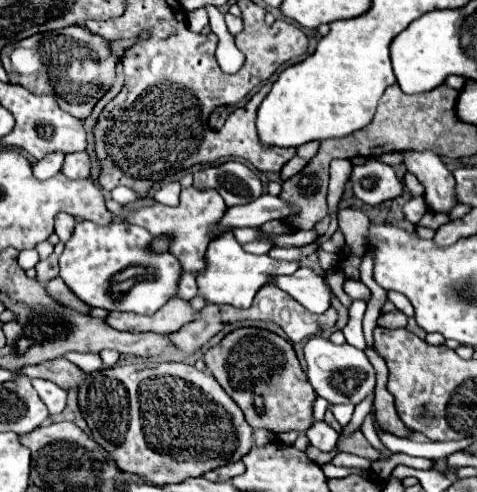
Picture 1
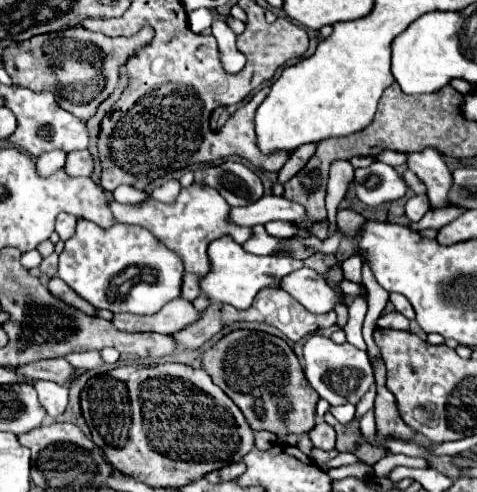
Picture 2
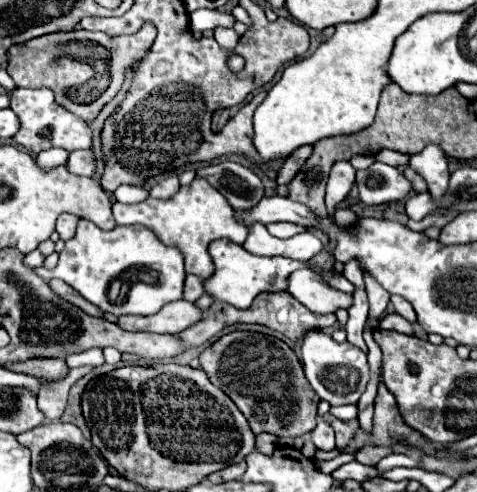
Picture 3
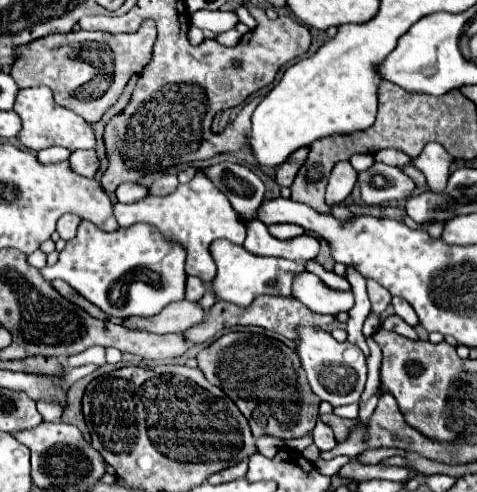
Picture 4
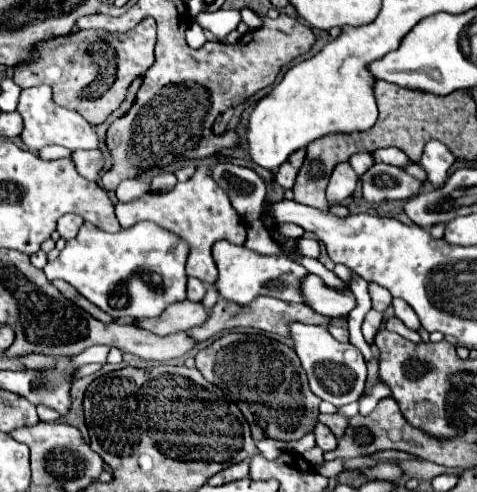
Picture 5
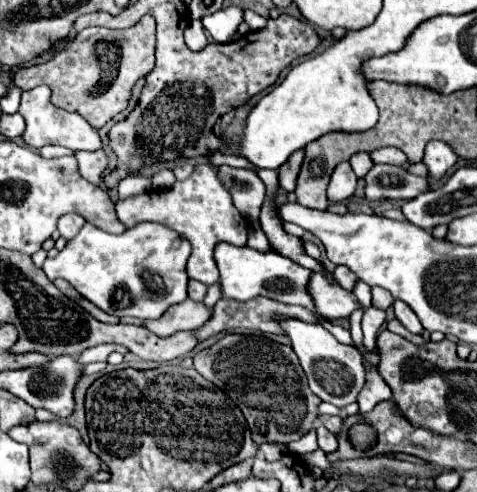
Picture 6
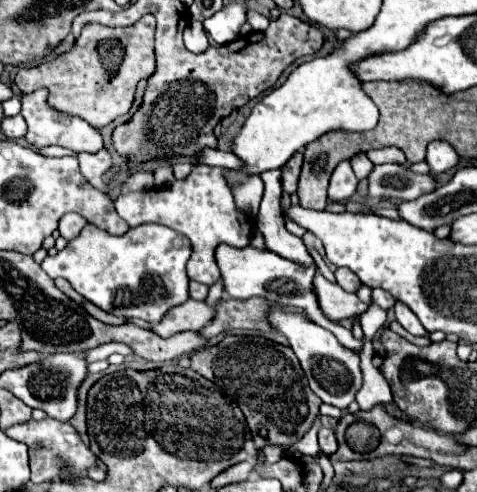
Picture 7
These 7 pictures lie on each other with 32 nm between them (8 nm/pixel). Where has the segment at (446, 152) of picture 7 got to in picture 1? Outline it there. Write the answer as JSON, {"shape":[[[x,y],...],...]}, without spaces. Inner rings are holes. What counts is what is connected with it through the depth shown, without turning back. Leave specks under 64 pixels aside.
{"shape":[[[402,152],[408,172],[424,186],[424,200],[432,212],[450,212],[456,200],[456,184],[452,172],[432,152]]]}

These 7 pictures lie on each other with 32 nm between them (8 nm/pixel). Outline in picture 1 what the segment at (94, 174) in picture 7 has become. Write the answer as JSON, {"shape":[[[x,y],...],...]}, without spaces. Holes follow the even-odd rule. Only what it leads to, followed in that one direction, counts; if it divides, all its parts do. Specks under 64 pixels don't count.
{"shape":[[[86,152],[66,154],[60,172],[62,172],[66,178],[70,178],[70,180],[88,178],[88,174],[90,174],[90,158],[88,158],[88,154],[86,154]]]}

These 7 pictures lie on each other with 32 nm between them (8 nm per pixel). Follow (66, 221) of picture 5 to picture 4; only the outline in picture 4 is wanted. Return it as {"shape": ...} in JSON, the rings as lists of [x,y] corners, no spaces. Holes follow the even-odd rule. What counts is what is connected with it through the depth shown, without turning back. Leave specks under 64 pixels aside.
{"shape":[[[64,214],[64,216],[60,216],[56,230],[58,230],[62,240],[70,240],[70,238],[76,236],[78,224],[80,224],[80,218],[76,214]]]}

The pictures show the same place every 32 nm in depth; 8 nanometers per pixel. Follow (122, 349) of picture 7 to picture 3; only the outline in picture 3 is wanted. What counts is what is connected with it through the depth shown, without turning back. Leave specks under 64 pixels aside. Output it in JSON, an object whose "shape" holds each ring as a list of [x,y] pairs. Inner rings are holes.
{"shape":[[[92,348],[88,352],[70,354],[66,360],[74,360],[74,368],[82,366],[102,366],[105,363],[103,351],[100,348]]]}

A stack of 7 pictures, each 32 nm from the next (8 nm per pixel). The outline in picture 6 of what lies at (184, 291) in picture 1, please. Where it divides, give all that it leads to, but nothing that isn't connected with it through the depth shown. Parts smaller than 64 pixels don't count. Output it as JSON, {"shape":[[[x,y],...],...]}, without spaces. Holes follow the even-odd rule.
{"shape":[[[190,280],[188,282],[188,298],[190,300],[196,300],[196,302],[202,302],[204,296],[206,296],[206,284],[198,282],[198,280]]]}

